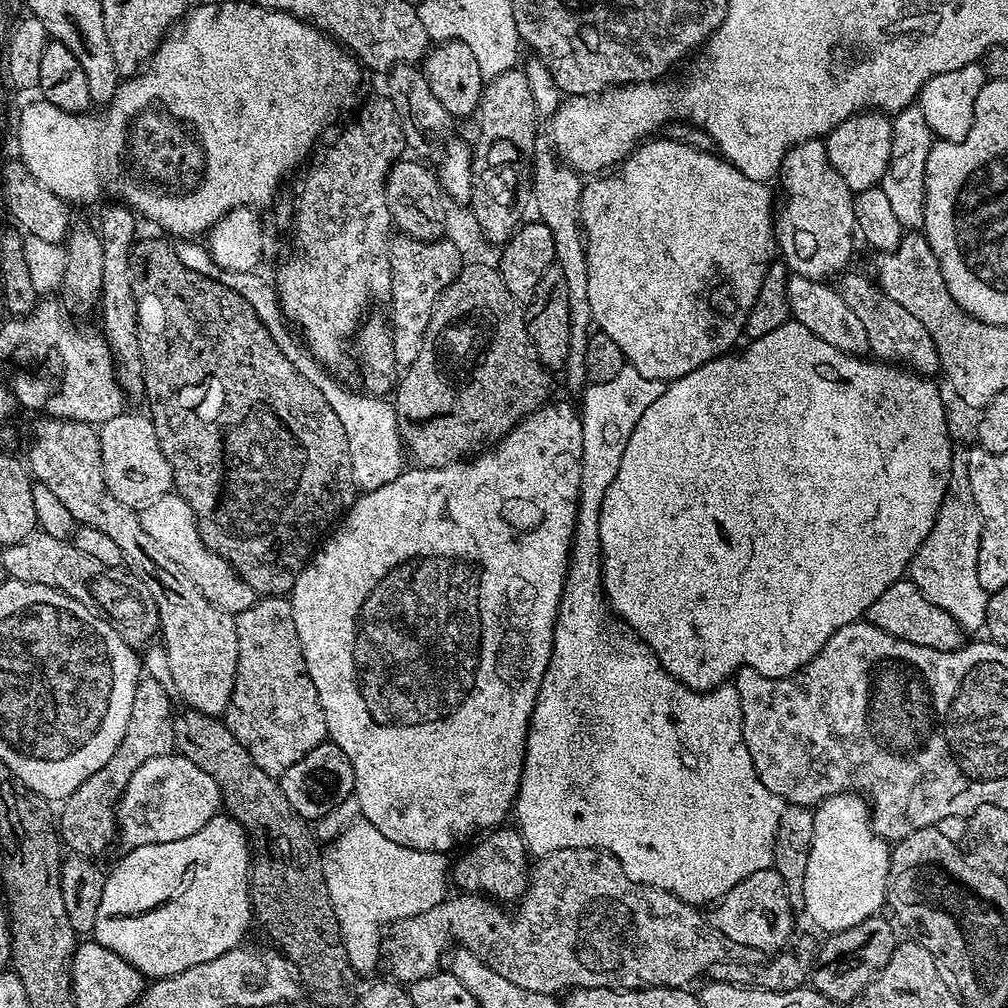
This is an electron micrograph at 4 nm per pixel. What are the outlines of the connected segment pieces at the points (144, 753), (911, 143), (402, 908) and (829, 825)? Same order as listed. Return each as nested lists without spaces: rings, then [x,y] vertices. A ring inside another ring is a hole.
[[[149,678],[141,679],[134,690],[134,710],[130,710],[130,726],[126,726],[126,734],[122,734],[122,742],[118,742],[118,750],[110,757],[110,762],[90,774],[74,794],[70,794],[63,801],[58,812],[58,831],[63,844],[69,853],[89,858],[100,858],[100,855],[111,846],[112,840],[117,839],[116,805],[120,803],[120,796],[126,790],[134,770],[142,766],[150,758],[167,756],[175,749],[174,738],[174,707],[173,697],[168,697],[169,689]]]
[[[917,103],[903,108],[891,117],[892,145],[890,162],[879,186],[886,192],[887,201],[904,230],[920,230],[924,227],[924,175],[926,158],[934,143],[934,135]]]
[[[363,818],[358,819],[344,833],[331,841],[323,849],[322,855],[326,890],[330,890],[330,902],[338,918],[340,937],[344,940],[352,969],[358,974],[372,972],[378,968],[382,960],[382,933],[388,925],[438,906],[450,892],[450,860],[445,853],[414,850],[410,846],[392,842],[386,834],[382,834],[382,830],[378,830]]]
[[[843,792],[826,798],[821,804],[815,805],[812,817],[814,842],[810,842],[810,862],[806,862],[803,911],[808,911],[809,918],[824,934],[850,930],[850,926],[858,926],[858,922],[877,915],[885,907],[890,868],[889,841],[876,835],[872,828],[872,813],[868,801],[854,792]]]

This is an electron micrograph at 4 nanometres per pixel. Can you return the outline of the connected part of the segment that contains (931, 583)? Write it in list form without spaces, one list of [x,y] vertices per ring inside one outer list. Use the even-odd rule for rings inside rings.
[[[963,455],[952,457],[950,491],[944,497],[930,534],[918,546],[906,573],[934,606],[946,610],[959,622],[965,633],[981,631],[986,618],[989,593],[978,582],[978,550],[980,549],[980,515],[970,494],[968,461]]]

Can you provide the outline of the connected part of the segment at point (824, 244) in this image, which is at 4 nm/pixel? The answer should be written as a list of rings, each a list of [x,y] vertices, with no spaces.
[[[807,140],[795,144],[784,156],[778,173],[778,184],[784,187],[784,192],[788,195],[784,209],[781,212],[779,209],[774,220],[776,243],[779,255],[784,255],[783,263],[795,275],[811,280],[827,281],[832,278],[828,276],[839,277],[851,265],[848,263],[852,260],[852,235],[855,237],[858,232],[854,214],[854,194],[846,186],[846,182],[842,182],[842,174],[838,174],[834,166],[830,166],[824,140]]]

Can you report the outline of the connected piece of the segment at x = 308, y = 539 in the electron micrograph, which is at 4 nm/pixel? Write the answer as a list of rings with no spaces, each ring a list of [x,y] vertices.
[[[163,235],[160,236],[148,236],[145,240],[144,237],[137,239],[132,246],[132,281],[138,310],[136,325],[144,371],[143,399],[148,400],[147,415],[158,434],[162,454],[166,454],[172,467],[172,483],[175,491],[187,502],[190,510],[194,510],[194,518],[198,522],[198,534],[202,534],[202,542],[206,542],[210,550],[226,558],[226,562],[234,566],[236,573],[254,589],[257,595],[285,597],[291,593],[298,574],[308,564],[311,554],[316,551],[322,537],[356,501],[358,487],[352,477],[346,432],[338,420],[338,414],[334,414],[330,402],[326,402],[318,386],[314,386],[304,378],[279,349],[277,342],[274,342],[274,338],[271,337],[270,330],[263,325],[259,314],[252,309],[252,301],[244,298],[236,290],[227,288],[211,275],[190,270],[189,266],[178,258],[175,243]]]

